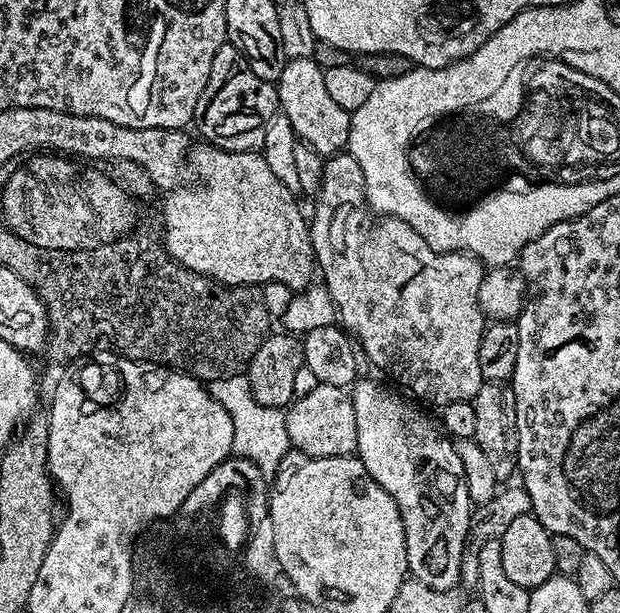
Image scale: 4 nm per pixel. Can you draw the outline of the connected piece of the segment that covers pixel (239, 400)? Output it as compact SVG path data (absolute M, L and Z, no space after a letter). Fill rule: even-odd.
M245 373L230 375L209 383L210 393L226 410L233 422L233 448L237 457L247 458L256 465L266 477L273 477L283 456L291 449L288 438L285 413L278 408L266 407L257 402L252 394L250 380Z

